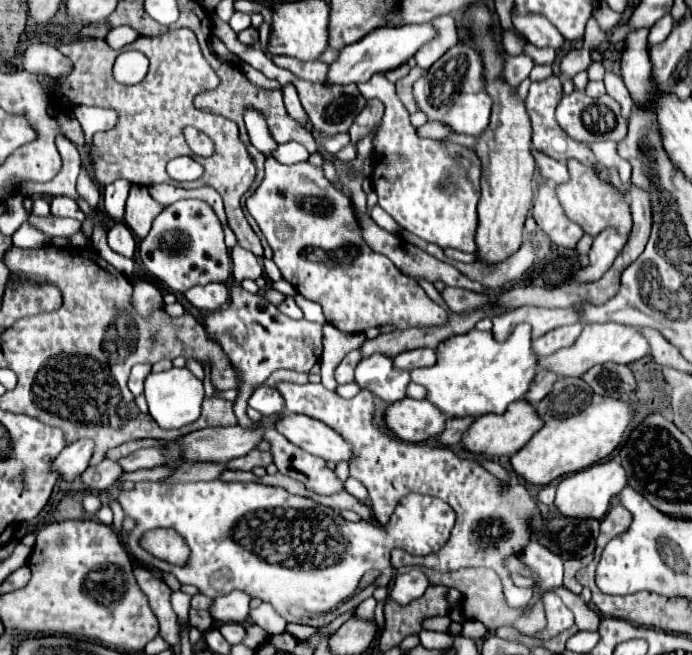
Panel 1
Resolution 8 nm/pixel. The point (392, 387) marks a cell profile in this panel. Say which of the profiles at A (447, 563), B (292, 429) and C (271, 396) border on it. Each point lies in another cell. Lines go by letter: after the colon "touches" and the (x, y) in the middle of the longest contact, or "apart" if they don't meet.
A: touches (369, 391)
B: apart
C: apart

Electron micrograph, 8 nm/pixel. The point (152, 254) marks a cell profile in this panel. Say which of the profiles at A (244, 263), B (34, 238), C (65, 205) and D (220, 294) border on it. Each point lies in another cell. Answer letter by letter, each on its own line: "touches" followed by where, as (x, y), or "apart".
A: touches (231, 264)
B: apart
C: apart
D: touches (204, 284)

